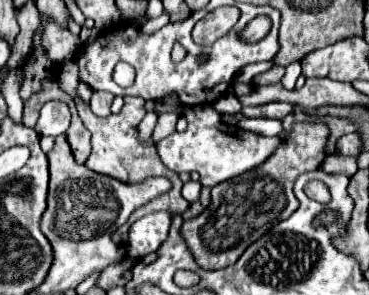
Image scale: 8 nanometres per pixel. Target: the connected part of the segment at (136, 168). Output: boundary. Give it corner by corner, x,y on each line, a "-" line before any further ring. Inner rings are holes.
66,61
66,63
60,67
58,83
60,83
60,89
62,89
62,91
66,91
66,93
70,93
70,95
74,97
74,101
76,101
76,105
78,105
78,115
80,115
80,119
84,121
86,129
92,133
92,153
90,153
90,157
88,157
88,161
86,161
86,167
88,167
88,169
92,169
92,171
96,171
96,173
102,173
102,175
108,175
108,177
114,177
114,179
118,179
118,181
128,181
128,183
140,183
140,181
146,181
146,179
150,179
150,177
166,177
166,179
170,179
170,183
172,183
172,189
170,189
168,193
164,193
164,195
160,195
160,197
154,197
150,203
138,207
138,209
130,215
130,219
114,231
112,241
114,241
116,245
120,245
120,247
126,247
130,225
132,225
134,221
138,221
140,217
148,215
148,213
154,213
154,211
168,211
168,213
174,213
174,215
182,215
182,213
190,207
190,203
180,195
182,181
178,179
178,175
176,175
174,171
170,171
170,169
166,169
166,167
162,165
162,161
160,161
160,157
158,157
154,145
142,145
142,143
138,143
138,139
136,139
136,127
138,127
138,123
142,121
142,117
146,115
146,107
144,107
146,101
140,99
140,97
126,97
124,107
122,107
122,111
120,111
118,115
110,115
110,117
104,117
104,119
102,119
102,117
96,117
96,115
90,111
90,107
88,107
86,103
82,103
82,101
76,97
76,93
74,93
74,91
76,91
76,85
78,85
78,67
76,67
76,61

